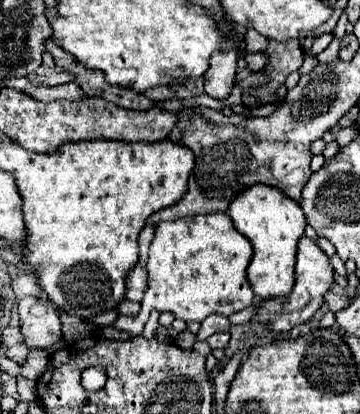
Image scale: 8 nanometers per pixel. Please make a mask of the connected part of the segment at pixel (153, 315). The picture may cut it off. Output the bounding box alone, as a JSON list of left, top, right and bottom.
[142,310,160,339]

